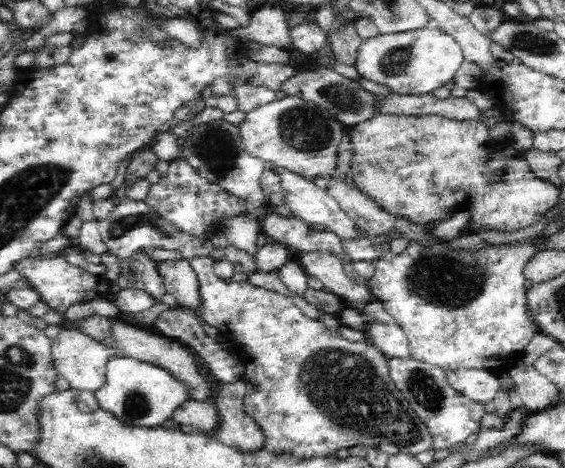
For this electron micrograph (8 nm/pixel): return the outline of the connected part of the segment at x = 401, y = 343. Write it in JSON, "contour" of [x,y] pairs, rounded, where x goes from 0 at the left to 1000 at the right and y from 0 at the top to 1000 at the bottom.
{"contour":[[[662,688],[650,692],[646,712],[651,729],[662,735],[680,761],[704,767],[729,765],[726,726],[722,726],[719,709],[701,690]]]}

